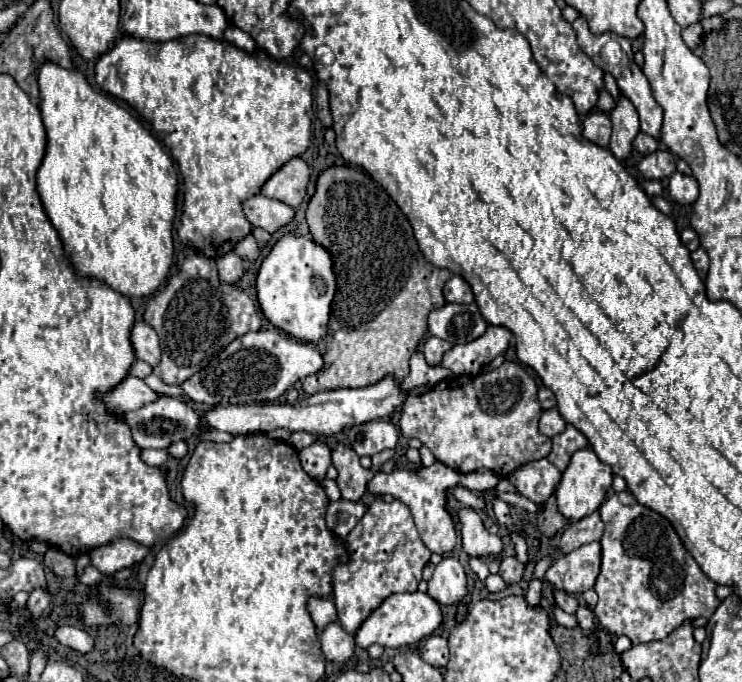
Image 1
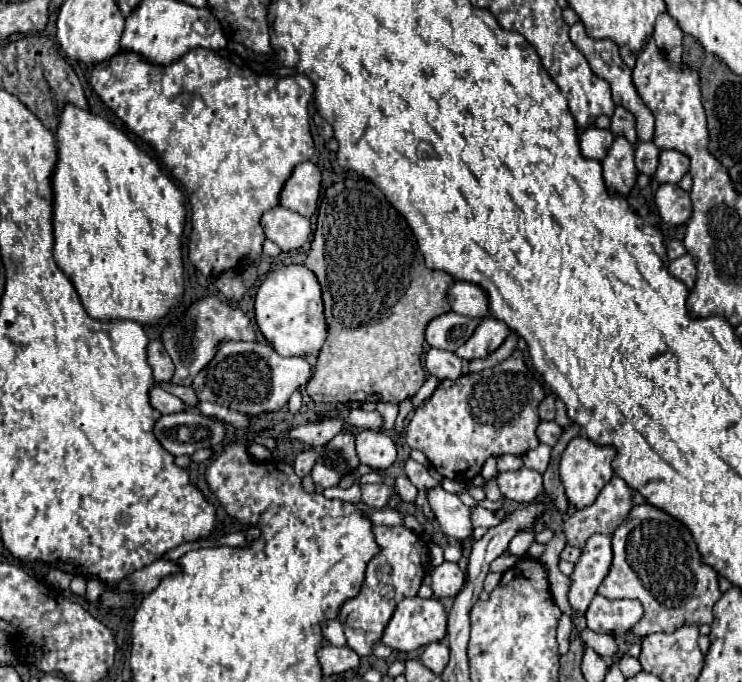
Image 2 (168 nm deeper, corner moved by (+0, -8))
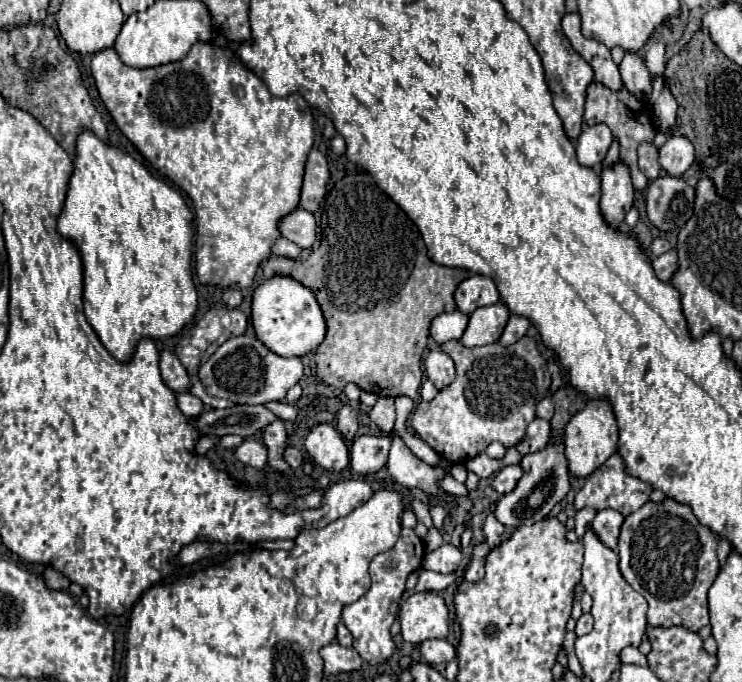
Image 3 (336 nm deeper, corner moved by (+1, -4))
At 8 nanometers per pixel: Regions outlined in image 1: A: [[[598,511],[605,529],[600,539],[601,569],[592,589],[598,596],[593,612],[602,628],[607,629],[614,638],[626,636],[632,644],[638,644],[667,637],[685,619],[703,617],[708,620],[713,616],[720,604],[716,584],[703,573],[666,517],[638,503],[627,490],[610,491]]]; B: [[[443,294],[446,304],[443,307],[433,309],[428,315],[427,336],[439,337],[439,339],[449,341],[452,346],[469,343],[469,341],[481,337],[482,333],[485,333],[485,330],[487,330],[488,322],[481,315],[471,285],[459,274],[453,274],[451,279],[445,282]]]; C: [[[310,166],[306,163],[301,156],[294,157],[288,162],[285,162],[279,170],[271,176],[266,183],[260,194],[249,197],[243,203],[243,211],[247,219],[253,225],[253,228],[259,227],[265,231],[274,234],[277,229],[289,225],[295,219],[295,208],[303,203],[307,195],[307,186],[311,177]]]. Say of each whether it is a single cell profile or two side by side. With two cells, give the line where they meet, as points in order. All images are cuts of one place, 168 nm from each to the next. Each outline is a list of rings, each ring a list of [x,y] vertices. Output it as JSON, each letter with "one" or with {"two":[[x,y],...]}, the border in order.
{"A":"one","B":{"two":[[446,302],[461,303],[475,302]]},"C":{"two":[[260,194],[276,198],[294,208]]}}

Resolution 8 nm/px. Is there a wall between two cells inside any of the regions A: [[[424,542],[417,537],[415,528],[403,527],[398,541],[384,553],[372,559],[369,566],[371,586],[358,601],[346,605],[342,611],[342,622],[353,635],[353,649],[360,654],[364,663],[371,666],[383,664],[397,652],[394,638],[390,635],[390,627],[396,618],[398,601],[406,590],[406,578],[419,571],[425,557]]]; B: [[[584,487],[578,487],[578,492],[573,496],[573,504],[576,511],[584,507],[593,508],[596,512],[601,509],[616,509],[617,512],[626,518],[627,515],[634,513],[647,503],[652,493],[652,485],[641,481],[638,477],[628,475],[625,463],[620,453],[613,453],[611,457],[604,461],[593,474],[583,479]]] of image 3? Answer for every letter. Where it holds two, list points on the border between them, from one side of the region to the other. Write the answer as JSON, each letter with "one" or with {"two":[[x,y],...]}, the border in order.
{"A":"one","B":"one"}

